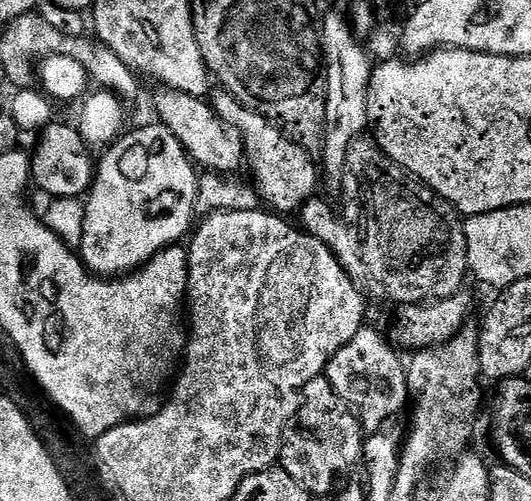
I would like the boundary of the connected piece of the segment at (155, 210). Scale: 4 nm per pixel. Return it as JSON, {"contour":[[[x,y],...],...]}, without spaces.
{"contour":[[[154,124],[154,126],[145,126],[142,130],[137,130],[133,135],[122,137],[120,140],[112,143],[104,151],[105,159],[100,159],[100,162],[95,168],[95,177],[92,187],[87,195],[85,202],[86,219],[83,222],[83,238],[79,249],[79,257],[85,263],[86,270],[94,276],[100,276],[105,280],[113,280],[118,276],[128,276],[141,269],[142,266],[148,264],[161,250],[167,249],[169,246],[178,245],[182,241],[181,237],[188,235],[194,229],[195,221],[198,217],[197,212],[197,190],[199,170],[192,158],[183,148],[180,140],[174,136],[165,126]]]}

